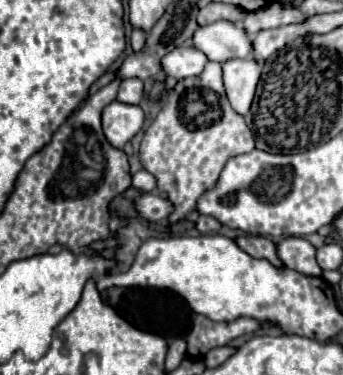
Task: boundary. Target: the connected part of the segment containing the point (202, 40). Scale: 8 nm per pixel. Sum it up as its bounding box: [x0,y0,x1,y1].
[194,20,252,62]

